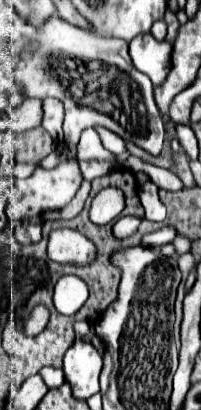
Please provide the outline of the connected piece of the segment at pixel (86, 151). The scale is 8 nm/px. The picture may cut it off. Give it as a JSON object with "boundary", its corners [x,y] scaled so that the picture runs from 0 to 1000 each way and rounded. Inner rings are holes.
{"boundary":[[[423,312],[403,322],[403,341],[383,351],[383,385],[393,390],[483,390],[483,385],[522,385],[522,390],[592,390],[572,376],[532,371],[493,341],[493,327],[473,322],[473,312]]]}

